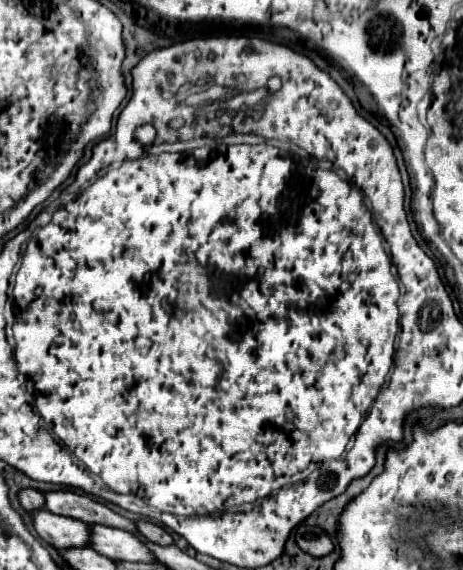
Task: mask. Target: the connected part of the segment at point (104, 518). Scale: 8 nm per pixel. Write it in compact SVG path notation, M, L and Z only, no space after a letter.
M50 491L44 495L46 495L46 509L52 513L80 519L86 523L98 523L98 525L108 525L130 533L138 533L134 521L114 513L110 507L88 495L78 495L72 491Z

